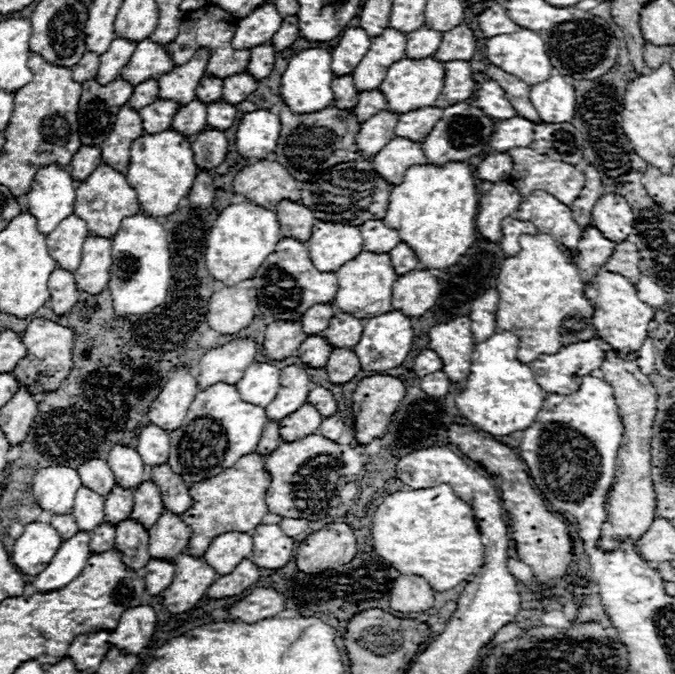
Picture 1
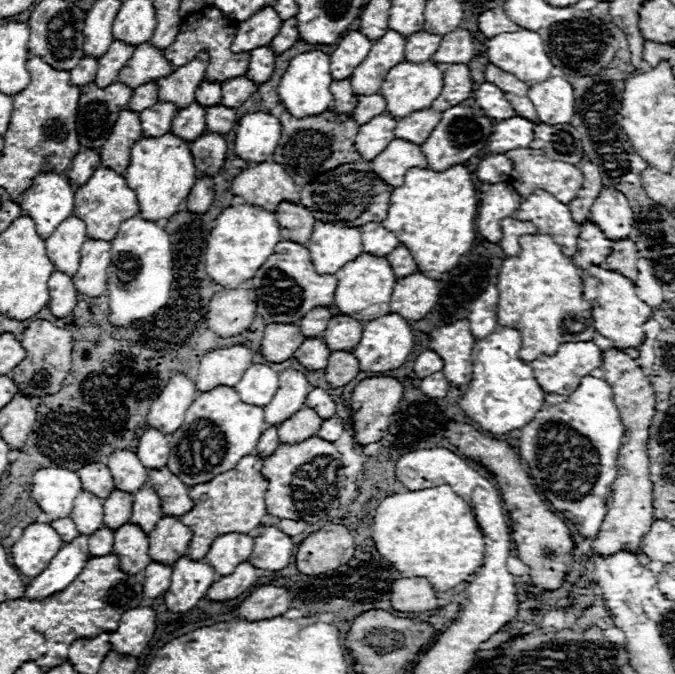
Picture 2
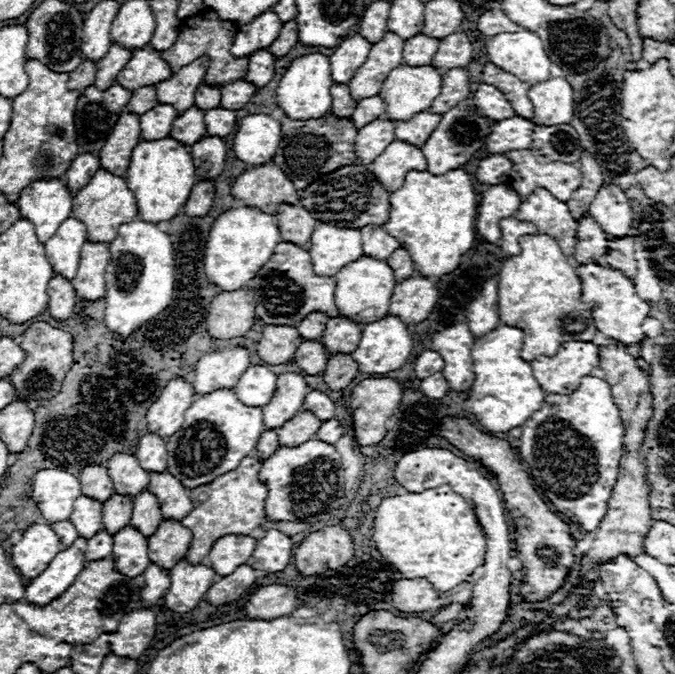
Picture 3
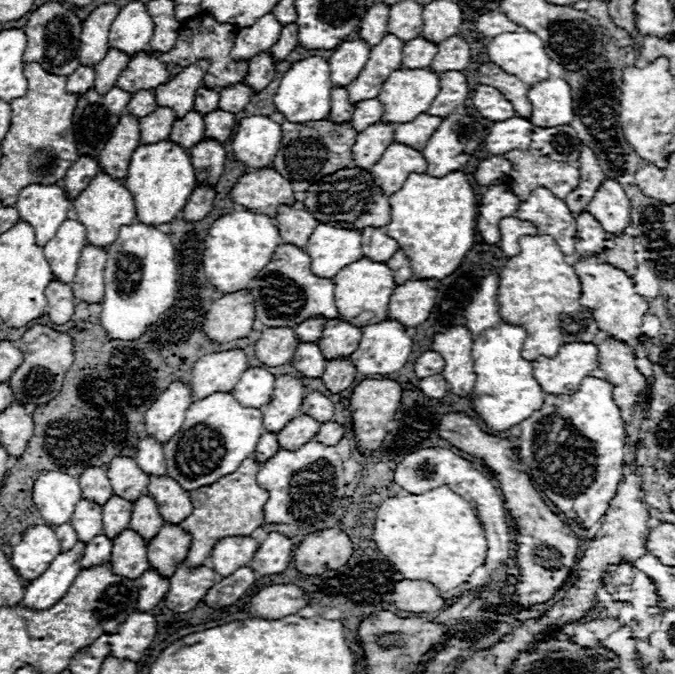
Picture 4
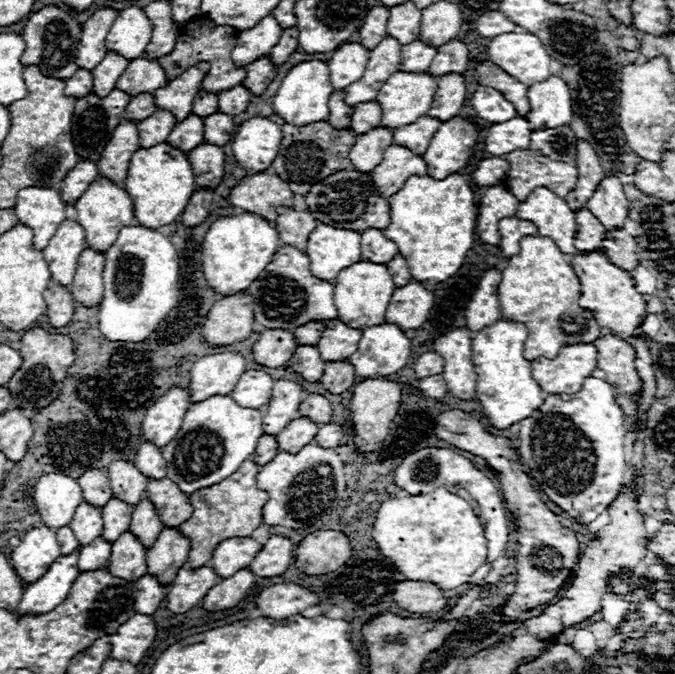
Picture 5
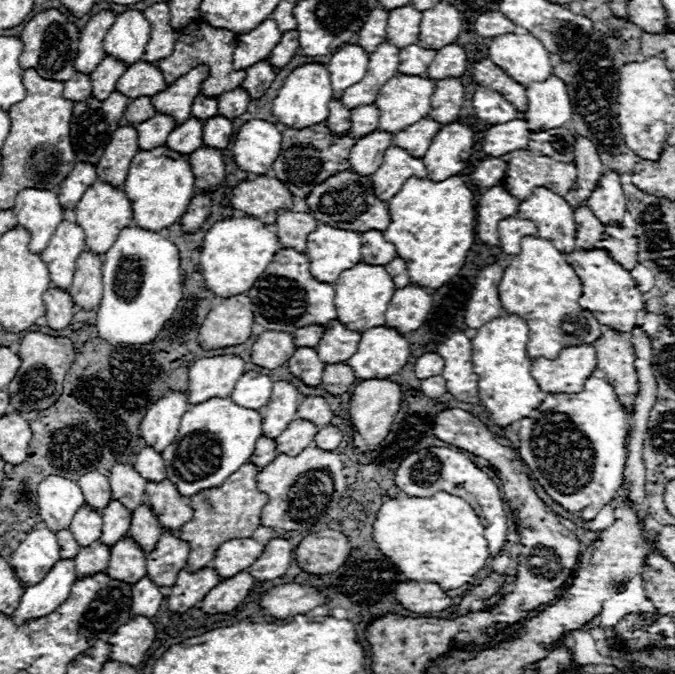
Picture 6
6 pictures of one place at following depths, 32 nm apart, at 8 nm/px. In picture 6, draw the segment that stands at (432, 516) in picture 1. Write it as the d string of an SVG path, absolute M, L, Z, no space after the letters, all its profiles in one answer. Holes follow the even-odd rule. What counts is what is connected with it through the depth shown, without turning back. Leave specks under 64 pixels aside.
M438 492L432 498L394 498L382 504L378 510L376 522L374 522L374 532L372 532L378 550L388 556L400 572L404 572L410 580L424 580L424 582L438 582L444 590L460 588L462 584L470 584L472 576L488 564L490 552L488 552L488 542L484 538L484 526L472 506L452 494Z

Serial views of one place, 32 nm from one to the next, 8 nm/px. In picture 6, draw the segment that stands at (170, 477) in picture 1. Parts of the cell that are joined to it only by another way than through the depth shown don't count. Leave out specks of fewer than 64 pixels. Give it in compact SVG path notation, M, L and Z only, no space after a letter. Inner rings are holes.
M164 480L160 484L148 482L146 500L152 506L152 512L158 516L158 522L164 530L178 532L182 524L186 524L192 518L188 498L182 498L176 492L174 484L170 484L170 480Z

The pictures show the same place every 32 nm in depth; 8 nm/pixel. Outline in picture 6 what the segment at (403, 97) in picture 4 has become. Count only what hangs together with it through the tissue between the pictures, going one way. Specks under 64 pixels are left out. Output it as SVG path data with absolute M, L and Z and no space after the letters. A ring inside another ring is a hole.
M394 76L376 98L376 106L380 108L378 130L398 134L416 124L416 120L426 118L434 90L434 80L422 76Z

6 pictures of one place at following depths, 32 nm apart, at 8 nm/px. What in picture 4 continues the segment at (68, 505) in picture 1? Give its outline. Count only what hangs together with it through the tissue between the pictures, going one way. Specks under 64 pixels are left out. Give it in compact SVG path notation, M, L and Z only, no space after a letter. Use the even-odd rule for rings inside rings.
M44 472L34 484L34 504L52 528L70 522L80 498L82 490L78 478L64 472Z

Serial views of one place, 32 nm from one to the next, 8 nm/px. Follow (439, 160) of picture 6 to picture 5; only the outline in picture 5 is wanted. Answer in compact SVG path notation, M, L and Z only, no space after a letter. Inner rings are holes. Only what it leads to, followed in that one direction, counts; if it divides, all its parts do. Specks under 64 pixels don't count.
M454 116L452 120L444 122L422 156L428 166L428 176L442 180L460 172L478 142L478 134L480 128L462 116Z

